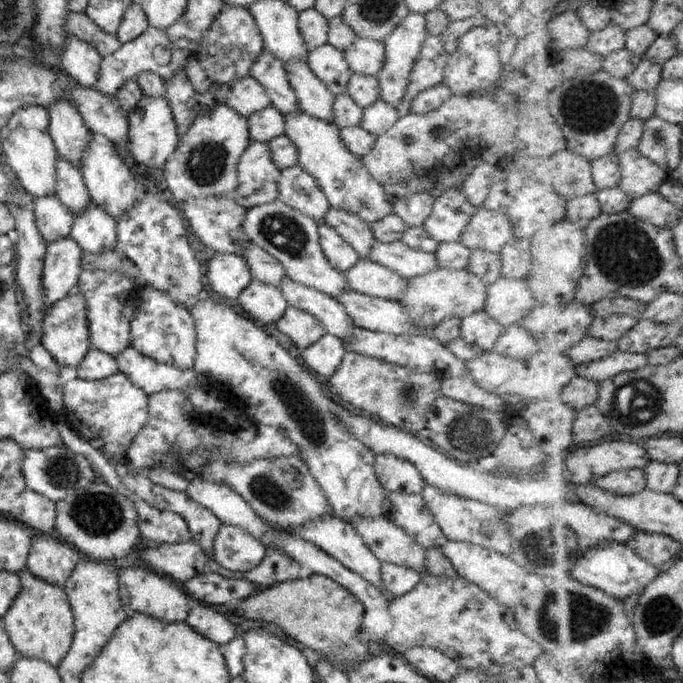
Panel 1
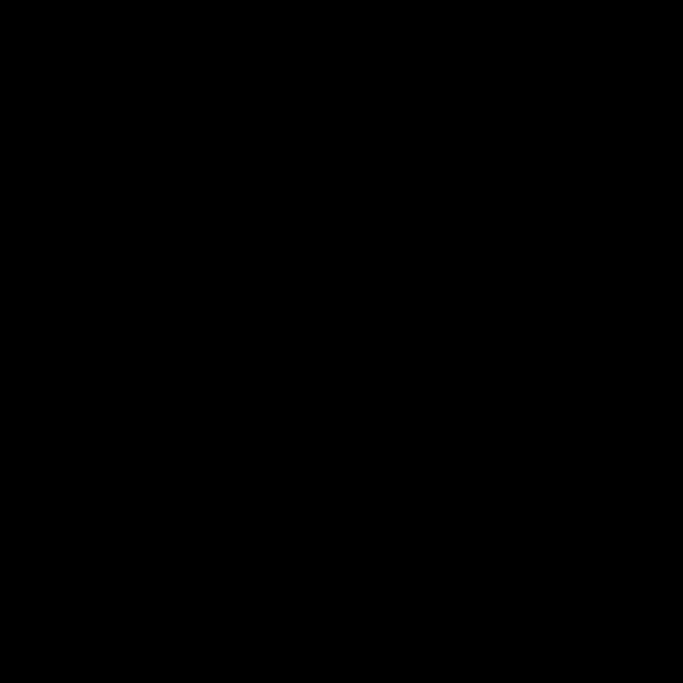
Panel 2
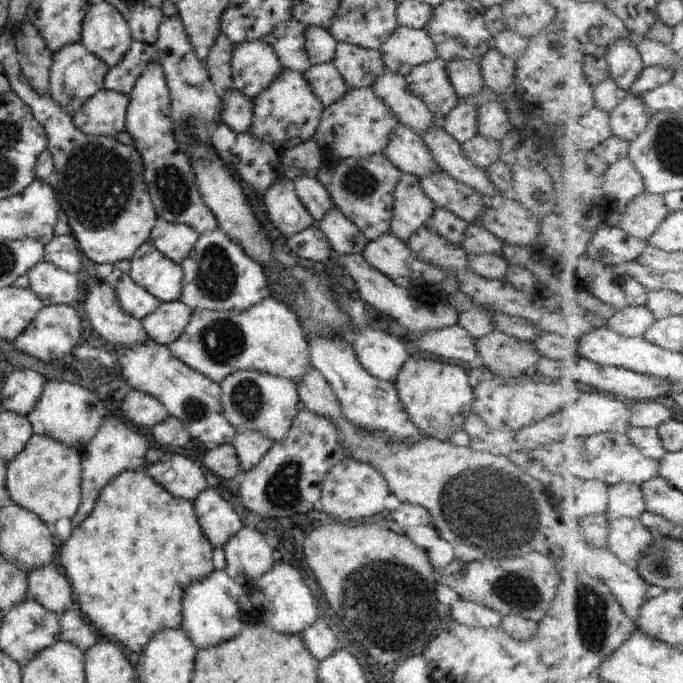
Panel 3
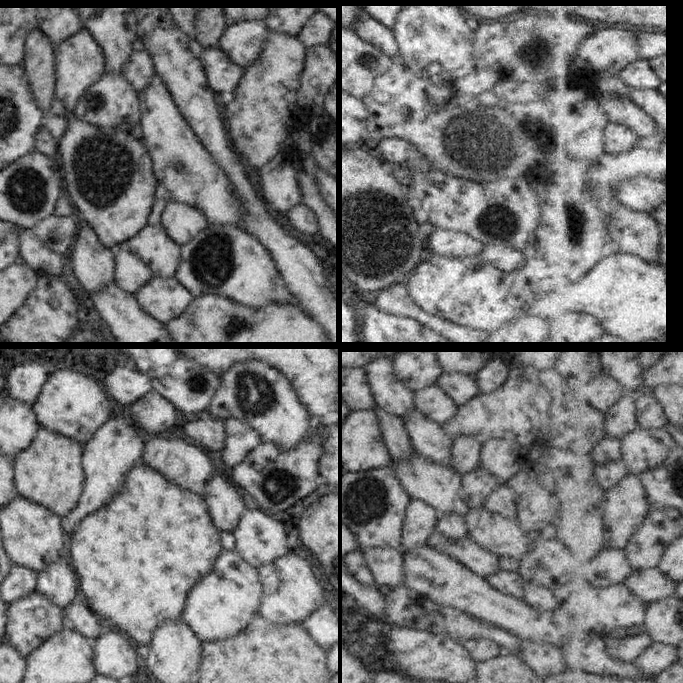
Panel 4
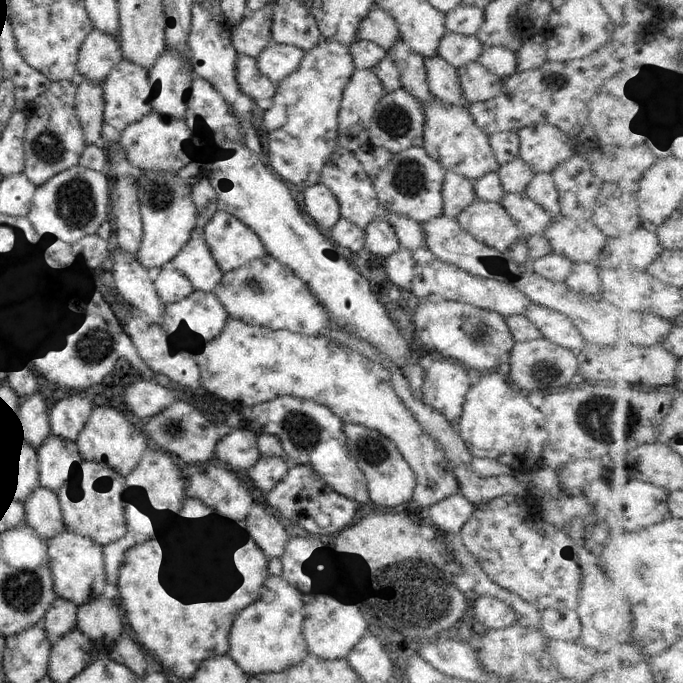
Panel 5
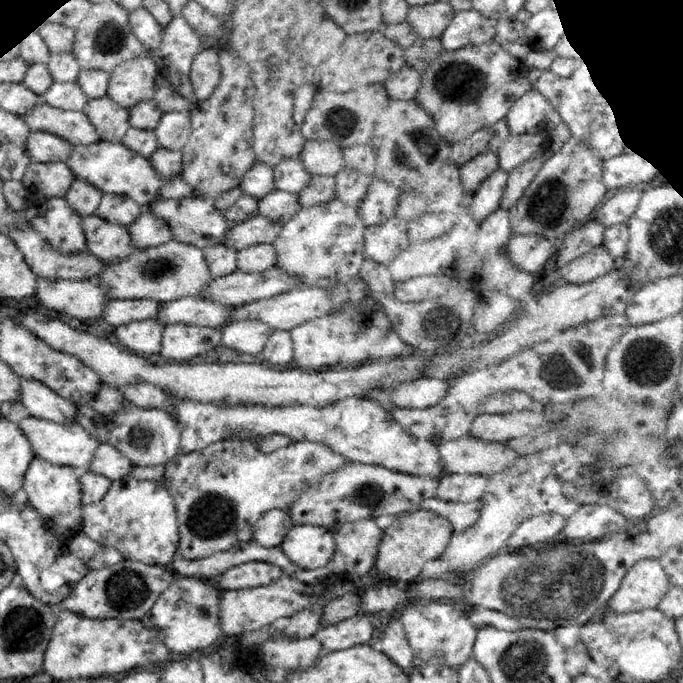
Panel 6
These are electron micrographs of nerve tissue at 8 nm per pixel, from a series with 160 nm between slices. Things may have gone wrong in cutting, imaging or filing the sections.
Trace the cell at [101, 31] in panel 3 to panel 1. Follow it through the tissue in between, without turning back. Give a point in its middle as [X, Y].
[94, 230]

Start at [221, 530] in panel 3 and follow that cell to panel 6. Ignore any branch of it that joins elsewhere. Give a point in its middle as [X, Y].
[356, 631]

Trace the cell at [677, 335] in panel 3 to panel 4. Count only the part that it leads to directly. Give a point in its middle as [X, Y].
[658, 657]

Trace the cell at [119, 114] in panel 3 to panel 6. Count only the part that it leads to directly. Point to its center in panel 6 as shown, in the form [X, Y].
[6, 457]

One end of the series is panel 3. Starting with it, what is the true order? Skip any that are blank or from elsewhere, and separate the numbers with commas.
3, 4, 5, 1, 6

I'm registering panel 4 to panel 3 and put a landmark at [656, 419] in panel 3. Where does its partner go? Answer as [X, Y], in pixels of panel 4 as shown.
[649, 52]

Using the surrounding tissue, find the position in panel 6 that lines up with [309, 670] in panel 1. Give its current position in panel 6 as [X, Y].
[444, 608]

